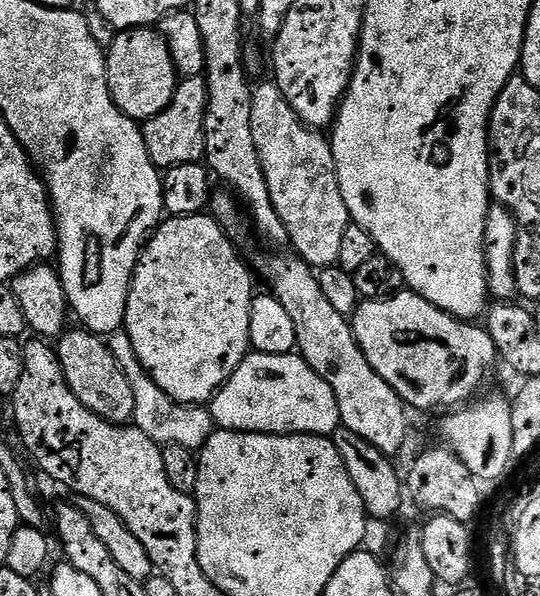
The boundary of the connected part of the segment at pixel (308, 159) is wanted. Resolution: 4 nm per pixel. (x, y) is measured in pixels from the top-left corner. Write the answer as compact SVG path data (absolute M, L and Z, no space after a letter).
M267 80L254 87L253 100L253 144L257 144L257 156L261 156L261 172L265 172L265 184L269 184L269 196L281 224L285 224L287 236L294 253L304 258L313 268L334 266L341 256L341 240L345 228L352 225L349 208L345 208L345 196L341 196L341 184L337 180L337 168L333 160L330 141L323 138L318 129L306 126L297 112L275 87L274 81Z

